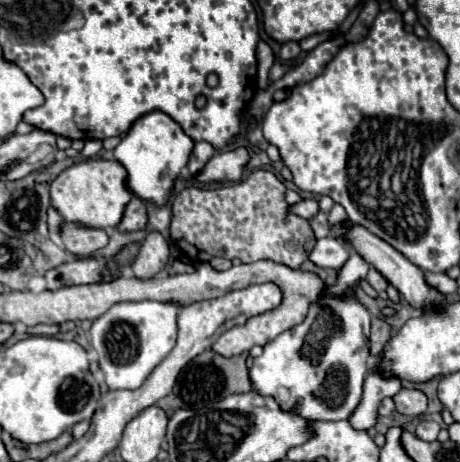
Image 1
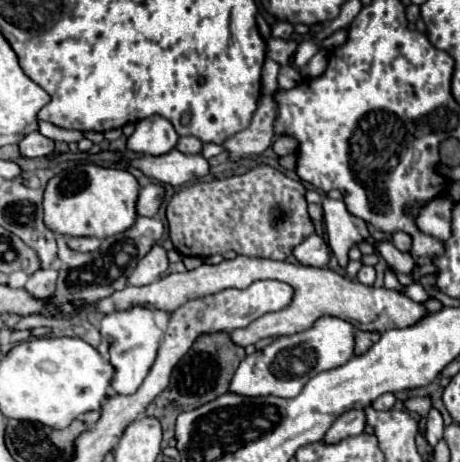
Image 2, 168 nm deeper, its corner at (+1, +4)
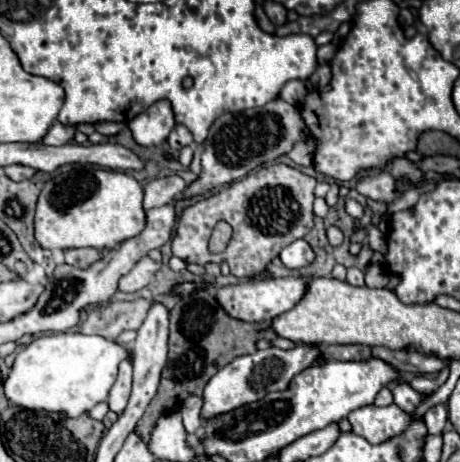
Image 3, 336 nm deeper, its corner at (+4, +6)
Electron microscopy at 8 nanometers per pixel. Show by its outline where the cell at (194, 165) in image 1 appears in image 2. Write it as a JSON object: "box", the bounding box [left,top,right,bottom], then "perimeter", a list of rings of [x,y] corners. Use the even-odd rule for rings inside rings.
{"box":[176,136,202,154],"perimeter":[[[182,136],[178,140],[178,146],[176,146],[182,154],[200,154],[202,150],[202,142],[196,138],[196,136]]]}

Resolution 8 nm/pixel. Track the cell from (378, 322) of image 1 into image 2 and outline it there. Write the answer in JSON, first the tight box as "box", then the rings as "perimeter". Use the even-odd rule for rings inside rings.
{"box":[354,332,380,354],"perimeter":[[[356,332],[356,344],[354,344],[354,354],[364,354],[376,340],[380,338],[378,332],[370,334],[370,332]]]}

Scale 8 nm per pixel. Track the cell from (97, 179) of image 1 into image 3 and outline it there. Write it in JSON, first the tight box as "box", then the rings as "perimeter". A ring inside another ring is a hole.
{"box":[35,168,145,250],"perimeter":[[[77,168],[77,170],[71,170],[71,172],[63,172],[63,174],[57,174],[55,178],[47,180],[41,194],[39,194],[39,200],[37,200],[37,214],[35,214],[35,240],[43,246],[43,248],[81,248],[81,246],[93,246],[97,250],[105,250],[105,248],[113,248],[113,246],[119,246],[119,242],[123,242],[125,238],[131,238],[131,236],[137,236],[143,228],[145,228],[145,210],[141,206],[143,202],[143,186],[127,172],[115,172],[115,170],[97,170],[97,168]]]}

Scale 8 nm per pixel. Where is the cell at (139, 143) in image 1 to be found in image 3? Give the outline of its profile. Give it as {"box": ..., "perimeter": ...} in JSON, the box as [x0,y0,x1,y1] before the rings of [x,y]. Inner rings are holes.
{"box":[129,100,175,146],"perimeter":[[[165,100],[155,102],[149,110],[141,112],[129,122],[133,138],[141,146],[163,146],[173,126],[175,126],[173,110]]]}

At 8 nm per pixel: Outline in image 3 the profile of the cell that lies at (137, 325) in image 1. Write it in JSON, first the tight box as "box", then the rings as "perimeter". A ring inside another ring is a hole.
{"box":[109,348,133,412],"perimeter":[[[129,348],[127,350],[127,360],[123,360],[119,364],[119,376],[117,376],[117,382],[113,384],[111,392],[109,392],[109,408],[113,412],[123,412],[123,408],[127,406],[129,402],[129,396],[131,396],[131,386],[133,386],[133,350]]]}

